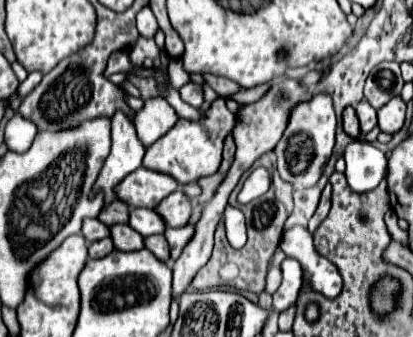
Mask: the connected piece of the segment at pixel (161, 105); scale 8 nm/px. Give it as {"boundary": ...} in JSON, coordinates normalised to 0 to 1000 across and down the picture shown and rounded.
{"boundary":[[[373,288],[373,294],[354,294],[349,318],[329,329],[324,377],[329,377],[334,412],[344,418],[344,430],[363,436],[426,359],[431,359],[431,341],[421,318],[397,288]]]}

